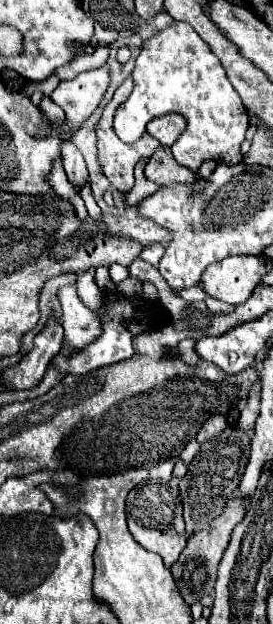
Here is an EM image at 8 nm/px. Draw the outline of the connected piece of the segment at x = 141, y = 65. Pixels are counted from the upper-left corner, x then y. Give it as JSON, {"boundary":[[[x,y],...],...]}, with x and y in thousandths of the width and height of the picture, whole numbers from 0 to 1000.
{"boundary":[[[634,35],[619,45],[531,64],[495,99],[487,131],[495,138],[473,157],[421,183],[421,212],[451,228],[502,228],[560,189],[663,183],[685,205],[634,234],[641,256],[663,266],[722,276],[751,256],[846,264],[886,258],[879,237],[912,205],[912,183],[832,128],[802,93],[780,90],[707,42],[685,35]]]}

